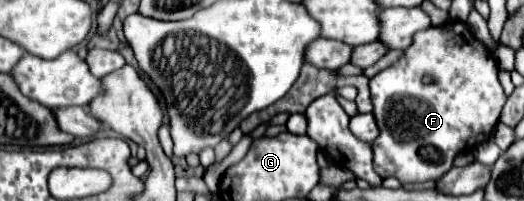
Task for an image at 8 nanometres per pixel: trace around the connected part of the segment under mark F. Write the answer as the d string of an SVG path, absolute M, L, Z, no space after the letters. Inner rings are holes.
M461 21L417 33L405 55L369 81L373 115L381 129L373 141L373 165L381 179L397 177L403 183L439 179L453 167L457 153L487 141L507 99L497 71L493 55ZM423 75L431 75L435 83L423 85Z

